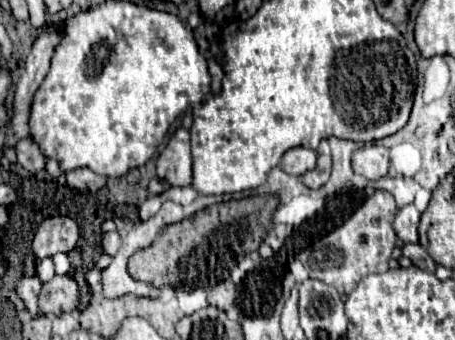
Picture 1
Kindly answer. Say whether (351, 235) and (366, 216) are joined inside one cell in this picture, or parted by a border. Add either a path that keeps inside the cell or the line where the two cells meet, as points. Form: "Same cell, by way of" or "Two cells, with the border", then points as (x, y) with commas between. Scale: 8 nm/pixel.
Same cell, by way of (362, 227)

